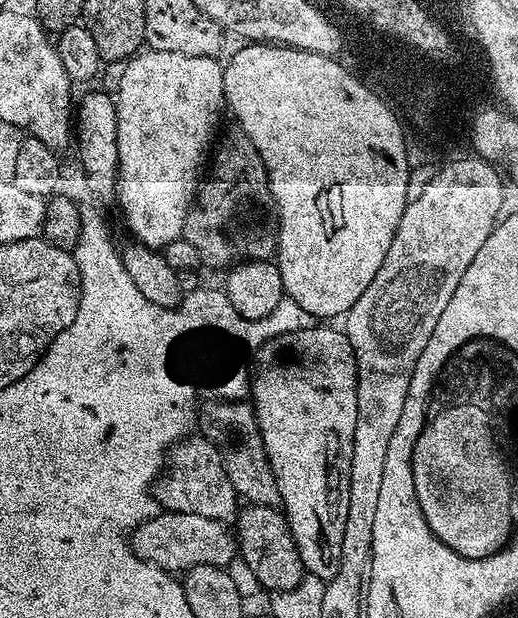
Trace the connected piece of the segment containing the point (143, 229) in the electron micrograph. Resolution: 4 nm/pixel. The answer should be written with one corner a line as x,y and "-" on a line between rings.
151,50
139,51
138,55
130,57
121,65
122,77
118,80
116,91
118,183
114,185
114,196
118,200
118,208
122,211
122,220
127,230
134,235
131,237
146,248
164,250
185,233
186,215
200,187
200,173
204,168
202,155
211,151
215,139
214,127
222,112
224,116
226,95
223,67
223,61
218,58

